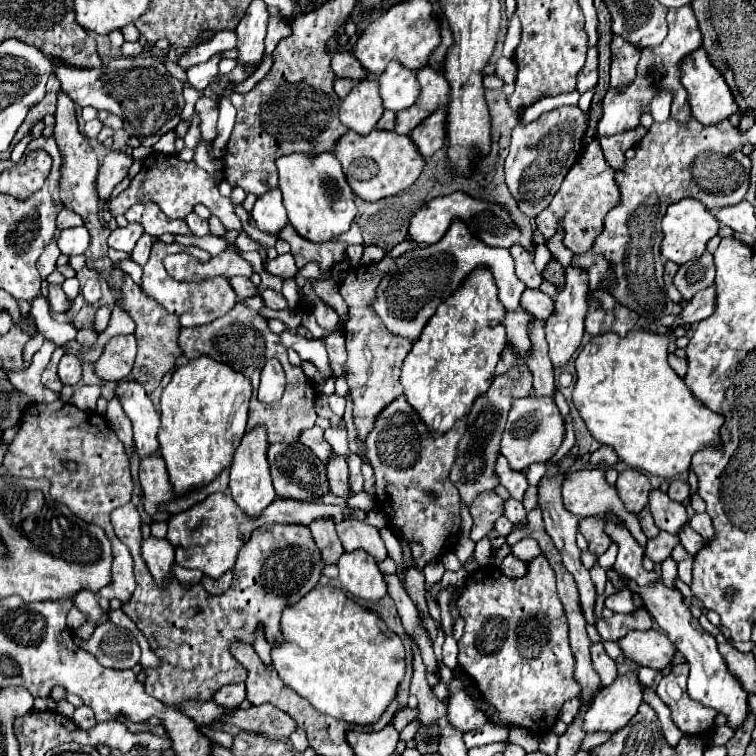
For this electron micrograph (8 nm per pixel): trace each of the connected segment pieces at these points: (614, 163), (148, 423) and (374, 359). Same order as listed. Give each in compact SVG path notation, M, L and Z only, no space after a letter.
M639 125L621 135L615 135L615 137L597 137L597 141L605 153L605 161L613 169L621 169L621 165L625 165L625 151L635 147L643 135L645 135L645 127Z
M125 381L117 383L115 397L123 405L125 415L133 423L133 437L135 437L135 449L139 457L145 457L159 449L157 431L159 431L159 413L155 411L151 399L147 397L145 389L137 381Z
M385 257L379 263L349 269L349 275L339 289L349 307L349 317L345 319L345 339L347 339L347 353L349 353L347 371L349 373L345 379L349 383L353 405L355 405L353 407L353 423L355 423L359 439L363 443L365 443L367 435L373 431L377 415L393 399L397 399L403 393L401 383L399 383L401 365L413 345L409 339L401 339L401 337L389 333L385 329L383 321L377 317L377 313L373 313L373 309L369 309L369 301L373 301L375 289L379 285L379 281L383 279L385 271L389 269L389 263L395 263L395 259Z

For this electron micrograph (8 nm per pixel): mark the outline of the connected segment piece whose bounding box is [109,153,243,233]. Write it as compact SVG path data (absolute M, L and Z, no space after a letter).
M149 153L143 159L143 167L141 171L133 177L129 189L125 189L123 193L119 193L115 199L109 201L109 211L113 217L125 213L131 205L139 203L139 201L153 201L159 205L159 209L171 217L171 219L183 219L187 217L193 207L197 203L203 203L205 207L211 209L211 213L215 217L221 219L221 223L225 225L225 229L235 229L235 231L243 231L243 223L239 221L239 217L235 215L233 203L227 197L221 197L219 189L213 185L213 181L209 181L209 177L205 177L205 171L201 167L197 167L193 161L185 163L175 155L161 155L161 153Z

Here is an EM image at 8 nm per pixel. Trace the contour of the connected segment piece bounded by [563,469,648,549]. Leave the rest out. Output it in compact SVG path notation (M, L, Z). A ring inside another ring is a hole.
M579 469L579 471L571 471L571 473L565 477L565 481L563 481L563 505L565 505L567 511L571 511L573 515L577 515L579 519L589 517L589 515L601 515L603 511L617 513L617 517L627 523L629 531L635 535L635 539L643 549L645 549L648 538L643 531L641 531L641 527L639 527L637 515L629 513L629 511L621 505L621 499L617 497L615 487L609 487L609 483L605 481L601 469Z

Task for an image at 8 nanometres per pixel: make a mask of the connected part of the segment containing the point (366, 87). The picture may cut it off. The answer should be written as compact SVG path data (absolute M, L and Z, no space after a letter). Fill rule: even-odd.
M361 81L357 83L349 95L341 101L339 107L339 119L345 127L353 129L359 135L367 135L375 129L375 123L379 121L383 113L381 97L377 93L377 81Z

